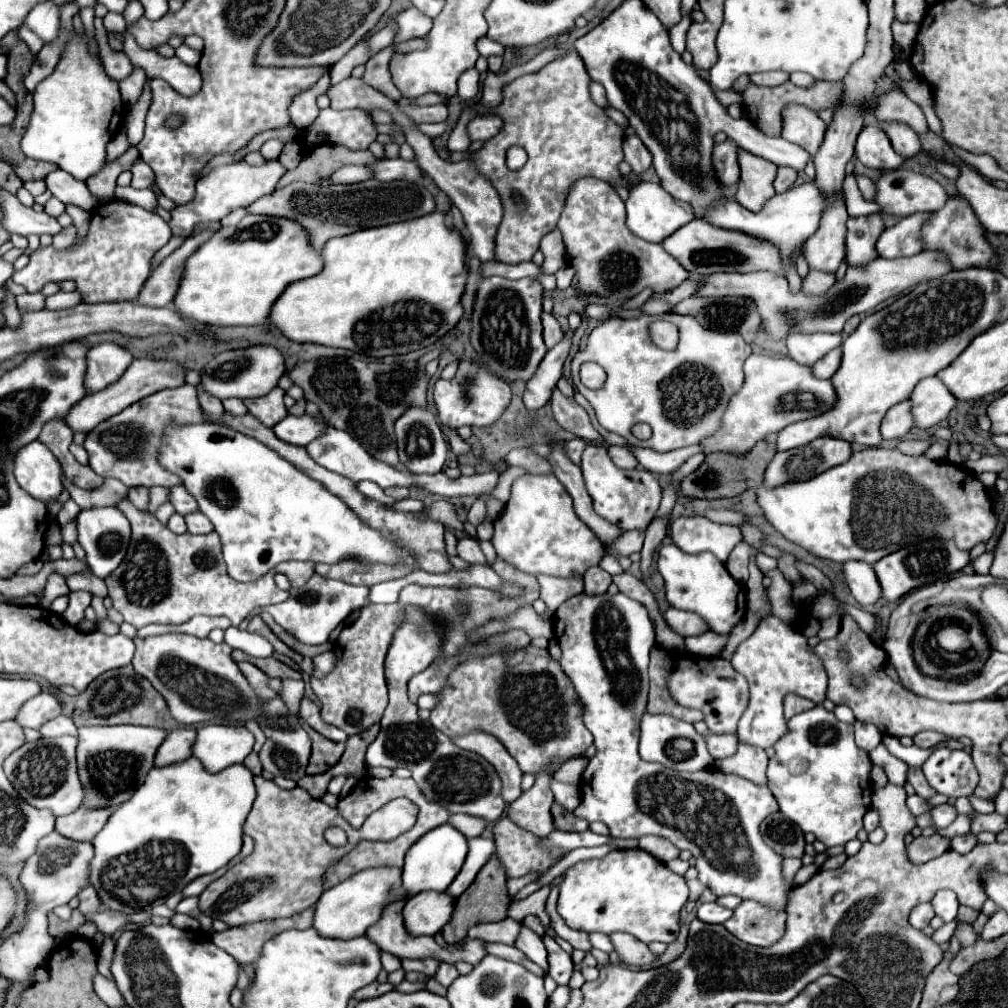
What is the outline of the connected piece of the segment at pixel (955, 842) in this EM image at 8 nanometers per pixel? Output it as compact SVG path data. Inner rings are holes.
M973 833L959 835L959 837L953 837L951 839L951 849L955 849L957 853L969 853L975 845L977 845L977 841L975 841L975 835Z

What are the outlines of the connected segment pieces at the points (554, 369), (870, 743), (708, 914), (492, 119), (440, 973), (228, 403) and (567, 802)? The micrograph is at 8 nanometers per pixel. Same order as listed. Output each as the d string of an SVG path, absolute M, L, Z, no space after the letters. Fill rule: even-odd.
M567 331L565 337L545 355L539 371L527 381L527 391L523 395L523 403L527 409L541 409L549 401L551 387L555 387L561 379L563 363L571 351L571 337L573 333Z
M855 721L853 725L855 725L855 741L859 747L865 747L865 751L871 751L881 743L881 733L877 731L875 725L863 721Z
M703 903L697 913L697 917L703 923L725 923L731 915L733 915L733 911L727 907L721 907L719 903Z
M485 115L479 119L475 117L467 129L471 141L485 141L487 137L495 137L503 129L503 119L499 115Z
M441 963L435 975L435 979L445 987L449 987L457 977L459 977L459 971L455 969L455 965L449 965L449 963Z
M223 399L223 407L225 407L225 411L229 411L233 415L247 413L247 407L243 407L241 399Z
M554 778L551 780L550 785L555 801L561 803L565 809L572 811L580 805L582 794L577 785L565 784Z

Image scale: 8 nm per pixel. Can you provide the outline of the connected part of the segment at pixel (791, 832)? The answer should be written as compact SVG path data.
M779 811L769 815L761 823L759 831L761 831L763 841L777 855L781 855L781 857L803 857L803 847L805 847L803 831L799 831L799 827L795 827L795 823L791 823Z

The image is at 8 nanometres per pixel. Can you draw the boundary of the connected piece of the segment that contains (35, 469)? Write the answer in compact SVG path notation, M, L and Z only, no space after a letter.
M39 441L21 447L13 459L17 483L37 499L45 503L55 499L61 491L61 467L53 453Z

